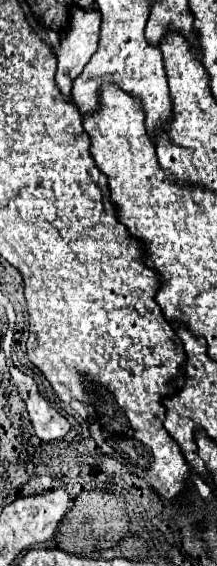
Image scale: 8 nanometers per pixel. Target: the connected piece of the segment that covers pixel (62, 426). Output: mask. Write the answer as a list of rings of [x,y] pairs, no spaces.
[[[20,382],[18,390],[20,398],[26,402],[32,428],[40,440],[60,440],[70,432],[70,422],[60,412],[56,412],[40,392],[34,392],[36,388],[32,388],[32,382]]]

